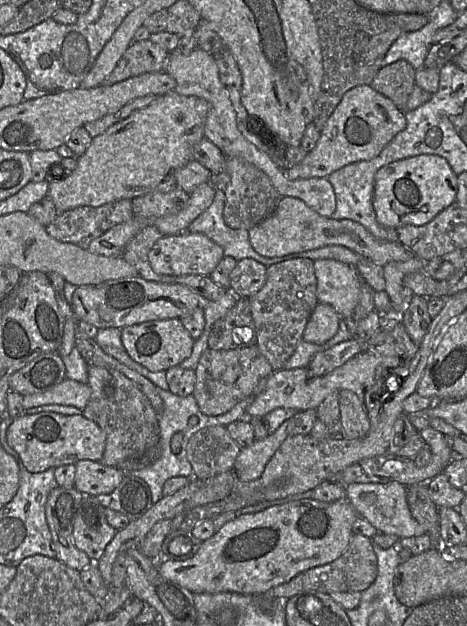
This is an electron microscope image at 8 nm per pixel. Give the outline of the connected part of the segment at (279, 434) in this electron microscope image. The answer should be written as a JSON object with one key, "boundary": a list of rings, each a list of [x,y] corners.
{"boundary":[[[288,420],[284,421],[272,434],[263,439],[255,439],[245,448],[241,448],[236,458],[234,471],[238,480],[250,482],[258,479],[274,453],[288,437]]]}

